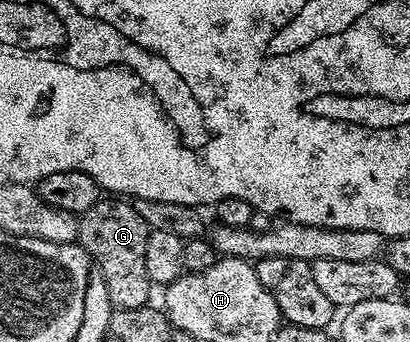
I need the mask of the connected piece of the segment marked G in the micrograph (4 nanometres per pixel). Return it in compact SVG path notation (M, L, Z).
M102 197L79 217L77 242L88 253L107 285L107 297L116 310L139 309L150 302L147 277L147 221L125 197Z

